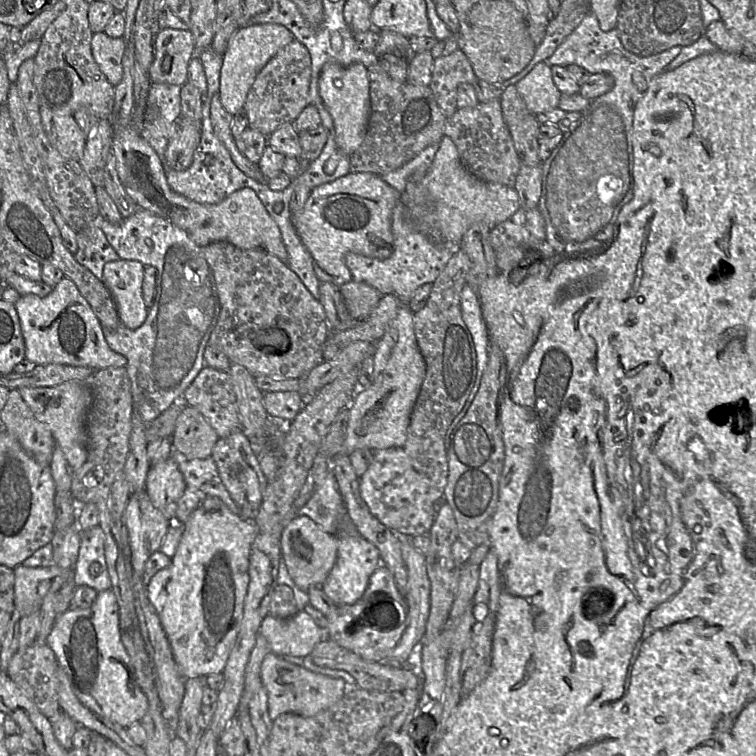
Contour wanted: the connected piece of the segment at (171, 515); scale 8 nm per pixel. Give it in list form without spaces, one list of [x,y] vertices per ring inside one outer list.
[[[172,457],[150,466],[145,491],[153,506],[169,520],[175,520],[177,503],[185,488],[183,476]]]

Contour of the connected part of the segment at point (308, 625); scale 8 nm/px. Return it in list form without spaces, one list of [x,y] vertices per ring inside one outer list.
[[[303,610],[287,619],[268,614],[261,622],[259,634],[267,640],[270,651],[280,657],[308,656],[326,638],[325,630]]]

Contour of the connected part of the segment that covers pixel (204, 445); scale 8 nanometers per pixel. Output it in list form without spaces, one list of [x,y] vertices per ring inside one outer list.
[[[185,405],[176,420],[175,430],[171,437],[173,450],[181,452],[188,459],[205,459],[211,457],[212,449],[218,439],[207,419],[195,408]]]

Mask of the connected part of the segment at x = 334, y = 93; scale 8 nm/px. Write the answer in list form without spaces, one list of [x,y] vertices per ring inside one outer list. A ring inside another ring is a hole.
[[[326,63],[320,72],[318,92],[333,120],[334,140],[338,149],[350,156],[362,144],[370,116],[370,91],[367,68],[361,63],[342,66]]]

